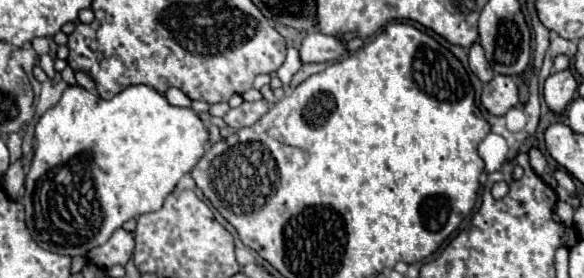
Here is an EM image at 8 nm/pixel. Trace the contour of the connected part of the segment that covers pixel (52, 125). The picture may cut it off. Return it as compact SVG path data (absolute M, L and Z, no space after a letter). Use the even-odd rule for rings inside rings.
M68 86L60 98L60 102L56 106L52 106L50 110L44 112L44 116L38 120L38 126L36 126L36 146L34 146L34 156L32 156L32 162L30 162L30 170L26 174L26 182L24 182L24 198L20 200L22 206L26 208L26 226L28 226L28 232L32 236L32 240L36 240L36 244L48 252L56 252L56 254L62 254L62 256L86 256L92 248L104 244L104 240L108 240L108 236L112 236L112 232L116 228L120 228L124 222L128 222L130 218L138 218L142 214L148 214L148 212L156 212L162 208L166 196L176 188L178 180L188 174L196 164L198 160L202 158L204 154L204 146L208 142L208 132L202 124L202 120L198 118L198 114L194 114L190 108L176 108L176 106L170 106L166 96L164 94L158 94L156 90L148 88L148 86L130 86L126 90L122 90L120 94L116 94L112 100L102 100L100 96L80 88L80 86ZM86 200L94 206L94 208L86 208Z

